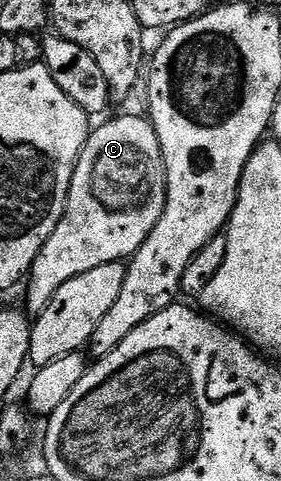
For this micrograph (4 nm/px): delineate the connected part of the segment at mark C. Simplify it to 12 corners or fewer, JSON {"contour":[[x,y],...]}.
{"contour":[[146,117],[88,133],[25,279],[28,315],[130,260],[165,212]]}

